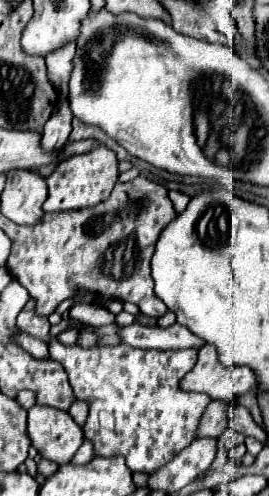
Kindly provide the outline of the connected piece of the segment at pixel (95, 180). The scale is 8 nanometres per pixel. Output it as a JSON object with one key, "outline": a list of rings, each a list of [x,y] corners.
{"outline":[[[96,146],[90,152],[72,156],[64,160],[48,178],[48,200],[44,202],[44,212],[68,212],[68,210],[82,210],[104,202],[114,184],[118,182],[118,160],[112,150],[106,146]]]}

